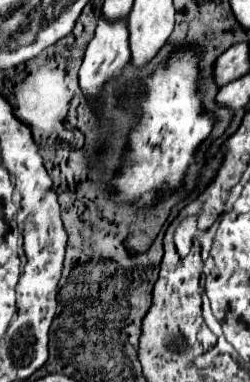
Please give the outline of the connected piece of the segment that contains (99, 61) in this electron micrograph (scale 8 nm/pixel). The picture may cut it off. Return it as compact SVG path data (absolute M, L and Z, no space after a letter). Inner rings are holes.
M100 16L96 36L88 44L80 66L80 88L84 94L92 100L110 76L120 74L130 58L126 20L112 22Z

